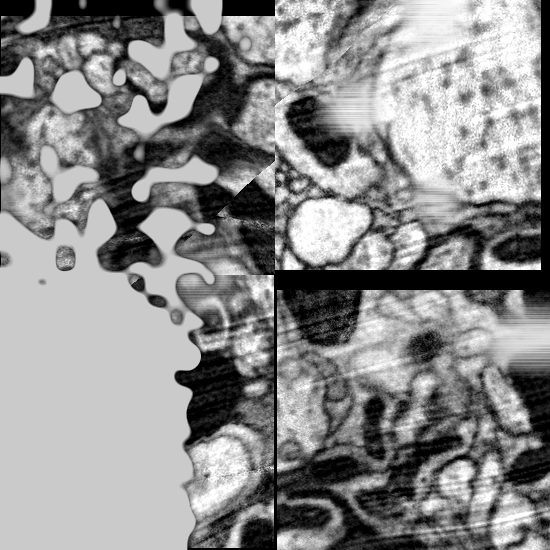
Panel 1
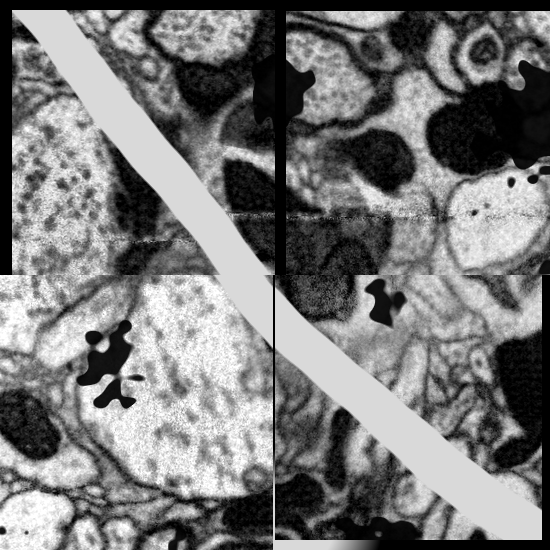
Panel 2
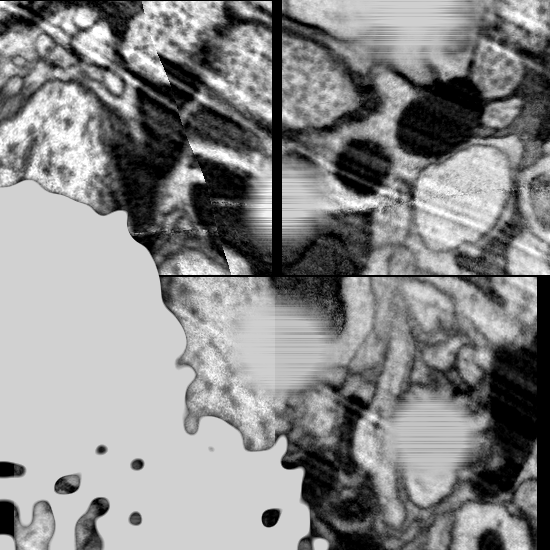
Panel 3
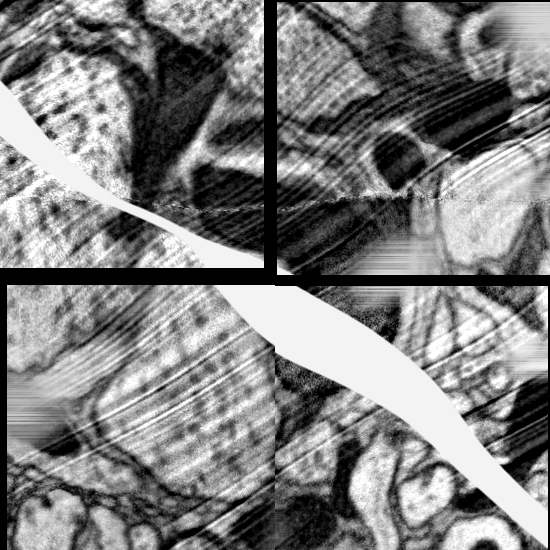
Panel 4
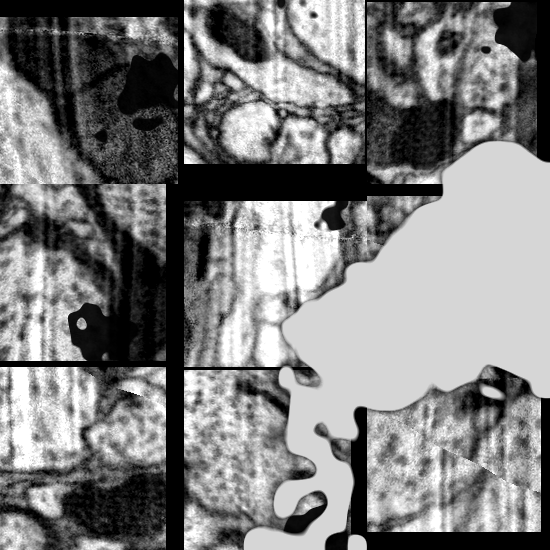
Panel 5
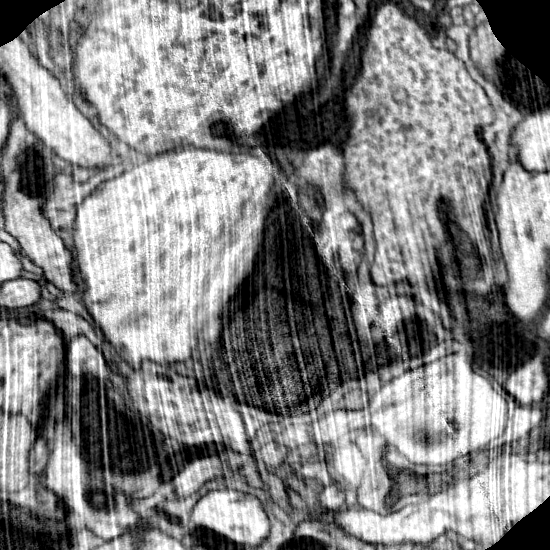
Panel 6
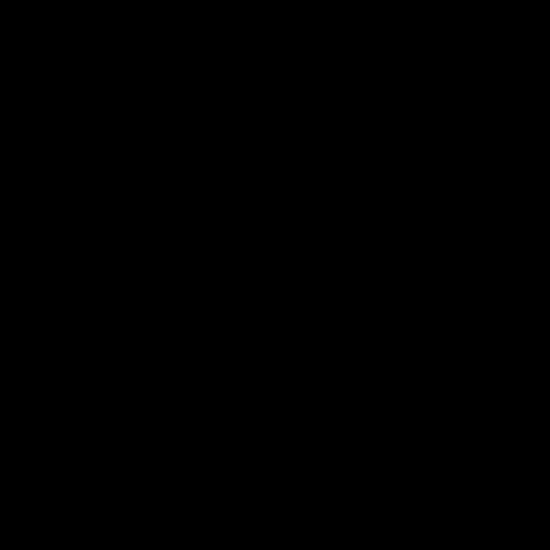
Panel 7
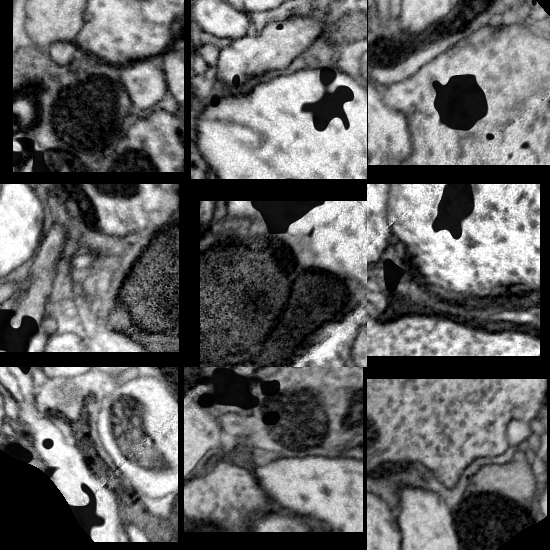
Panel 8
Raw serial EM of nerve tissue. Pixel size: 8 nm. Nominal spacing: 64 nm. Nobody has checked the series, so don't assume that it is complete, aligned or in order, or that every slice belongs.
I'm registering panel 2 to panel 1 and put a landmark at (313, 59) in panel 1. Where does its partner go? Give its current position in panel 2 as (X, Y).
(43, 335)

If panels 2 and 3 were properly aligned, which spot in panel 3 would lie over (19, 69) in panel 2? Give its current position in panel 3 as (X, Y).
(20, 48)

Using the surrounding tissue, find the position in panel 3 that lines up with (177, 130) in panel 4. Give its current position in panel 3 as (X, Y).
(167, 163)

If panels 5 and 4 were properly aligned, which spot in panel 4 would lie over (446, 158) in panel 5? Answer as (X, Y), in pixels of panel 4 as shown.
(483, 144)

